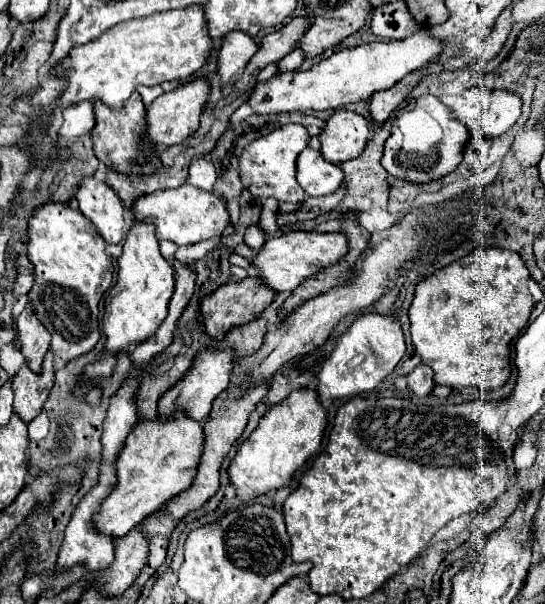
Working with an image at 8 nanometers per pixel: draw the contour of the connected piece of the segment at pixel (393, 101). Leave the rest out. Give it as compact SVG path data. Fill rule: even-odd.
M412 72L412 74L404 76L402 80L398 80L392 88L380 90L380 92L372 94L370 106L368 106L372 122L376 126L384 124L390 118L390 114L404 102L404 98L408 96L408 92L418 84L420 78L422 78L422 72Z

